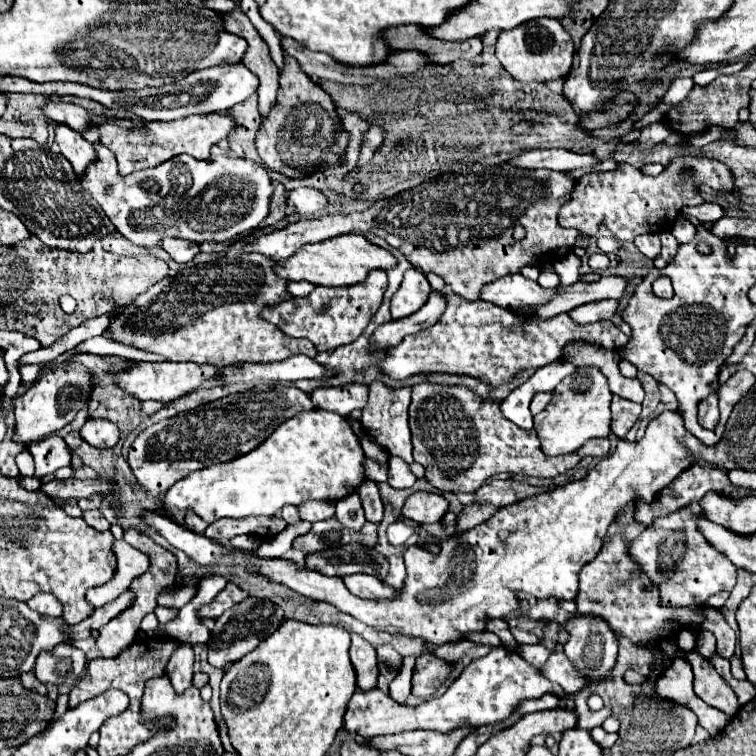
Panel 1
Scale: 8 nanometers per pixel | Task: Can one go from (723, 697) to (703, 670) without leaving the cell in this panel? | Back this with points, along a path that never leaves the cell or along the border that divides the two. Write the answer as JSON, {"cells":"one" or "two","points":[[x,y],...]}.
{"cells":"one","points":[[715,684]]}

